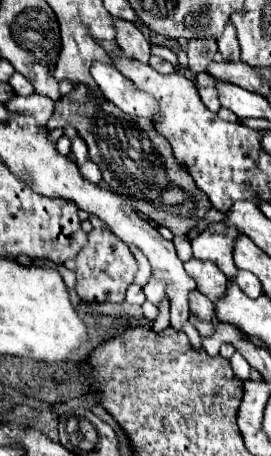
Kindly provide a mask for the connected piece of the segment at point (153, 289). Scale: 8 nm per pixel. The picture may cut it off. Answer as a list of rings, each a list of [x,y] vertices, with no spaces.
[[[150,280],[150,282],[144,286],[144,294],[146,294],[146,298],[148,298],[154,306],[158,306],[158,304],[166,298],[166,294],[164,294],[164,284],[160,284],[160,280]]]

